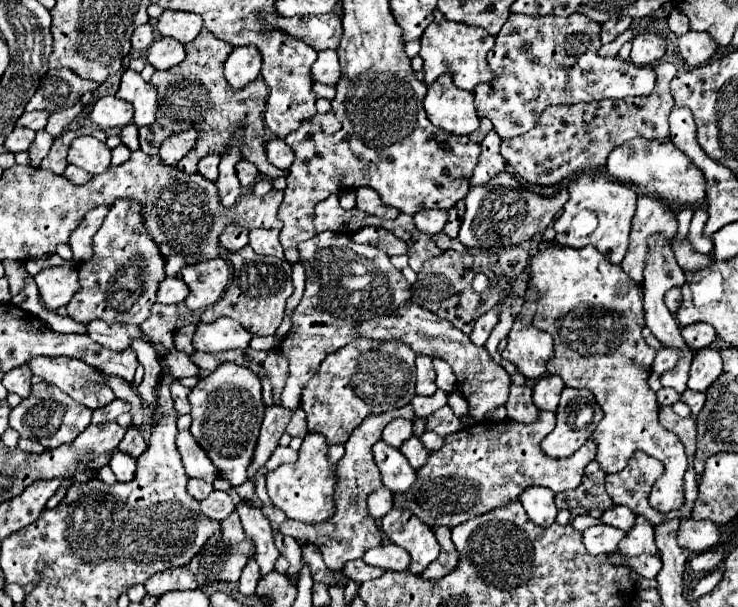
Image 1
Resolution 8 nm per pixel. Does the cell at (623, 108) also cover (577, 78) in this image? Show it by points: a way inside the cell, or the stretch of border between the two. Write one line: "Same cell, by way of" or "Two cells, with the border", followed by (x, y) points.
Two cells, with the border (522, 136), (536, 126), (538, 119), (540, 119), (542, 113), (549, 106), (573, 105), (602, 99), (618, 100), (651, 95), (657, 87), (657, 73)

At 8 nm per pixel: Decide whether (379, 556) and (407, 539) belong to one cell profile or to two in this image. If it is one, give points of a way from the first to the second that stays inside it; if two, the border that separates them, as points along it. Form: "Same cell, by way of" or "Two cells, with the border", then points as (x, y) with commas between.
Two cells, with the border (392, 543), (399, 545), (400, 547), (402, 547), (403, 550), (406, 550), (409, 553), (410, 564), (408, 570)

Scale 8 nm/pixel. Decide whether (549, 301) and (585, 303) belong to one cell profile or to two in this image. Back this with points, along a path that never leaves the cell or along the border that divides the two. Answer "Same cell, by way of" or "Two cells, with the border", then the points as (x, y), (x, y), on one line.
Same cell, by way of (567, 303)

